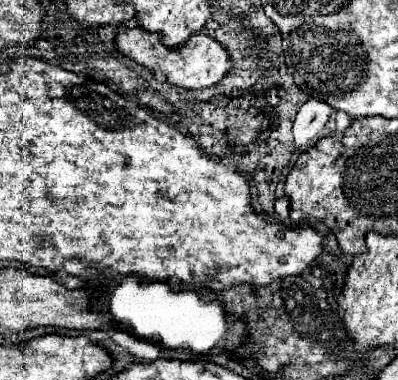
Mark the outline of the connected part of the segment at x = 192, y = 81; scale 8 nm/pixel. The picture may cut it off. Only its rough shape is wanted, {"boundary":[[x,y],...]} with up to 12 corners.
{"boundary":[[120,27],[126,57],[184,89],[212,87],[228,51],[198,33],[172,49],[158,33]]}

